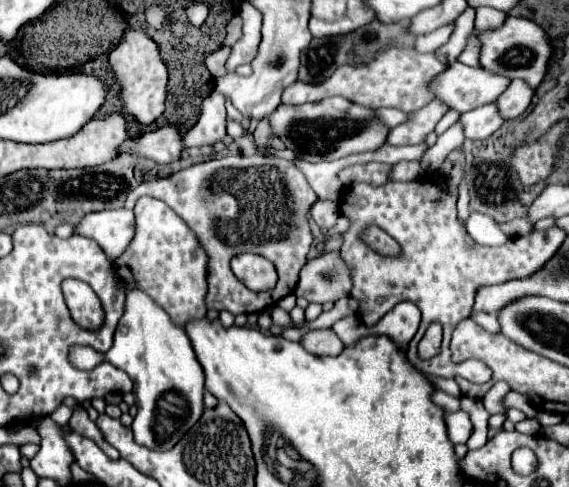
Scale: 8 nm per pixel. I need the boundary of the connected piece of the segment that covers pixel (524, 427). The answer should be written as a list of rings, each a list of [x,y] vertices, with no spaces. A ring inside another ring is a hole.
[[[527,418],[527,420],[519,422],[519,424],[515,426],[515,430],[517,430],[517,432],[521,432],[521,434],[531,434],[531,436],[533,436],[533,434],[539,434],[541,426],[537,424],[537,420],[533,420],[533,418],[529,420],[529,418]]]

